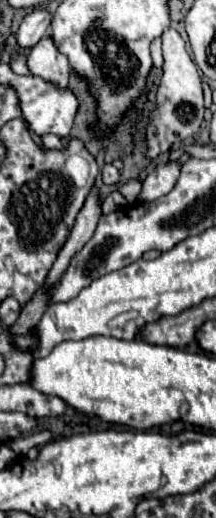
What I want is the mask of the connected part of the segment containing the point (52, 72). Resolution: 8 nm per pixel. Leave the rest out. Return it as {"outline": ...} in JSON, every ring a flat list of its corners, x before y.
{"outline":[[41,39,35,49,27,53,27,67,31,75,41,77,47,83,57,85,59,89,65,89,69,83,69,65,67,57,63,57,51,39]]}

